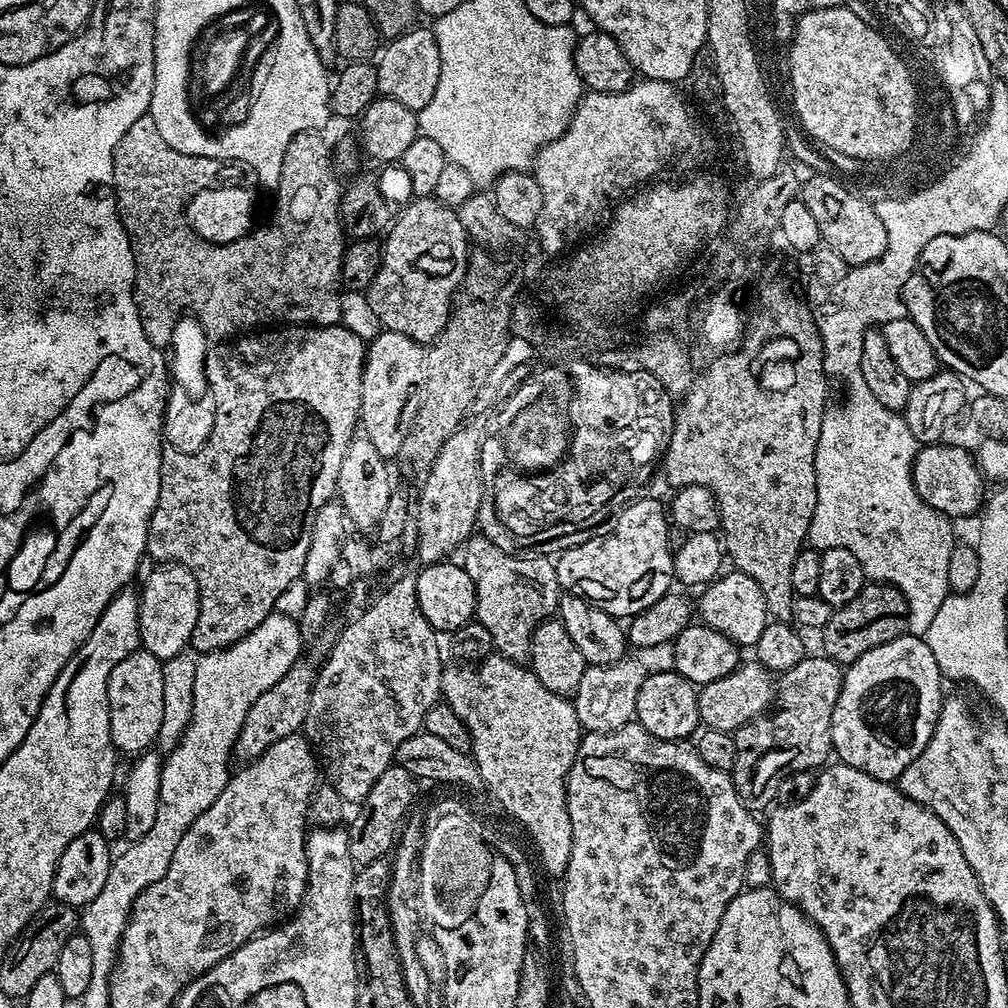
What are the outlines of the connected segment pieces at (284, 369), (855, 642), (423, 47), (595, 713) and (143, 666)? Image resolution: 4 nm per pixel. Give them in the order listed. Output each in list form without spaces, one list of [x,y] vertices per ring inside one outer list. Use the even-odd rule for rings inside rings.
[[[322,324],[319,326],[276,326],[271,330],[260,330],[255,334],[244,334],[239,338],[233,339],[231,342],[216,342],[209,347],[207,354],[205,354],[205,378],[209,392],[212,398],[220,398],[218,403],[215,404],[215,412],[218,413],[218,420],[213,420],[214,434],[214,448],[218,454],[220,462],[226,462],[226,468],[216,468],[214,474],[208,476],[208,484],[204,486],[204,490],[186,490],[186,472],[182,472],[182,476],[176,476],[176,462],[162,462],[162,470],[160,471],[160,489],[158,490],[158,502],[156,509],[152,512],[152,517],[148,523],[148,546],[146,549],[149,557],[153,556],[154,559],[160,560],[156,562],[167,562],[169,565],[180,565],[188,568],[192,572],[193,577],[197,580],[197,586],[200,588],[200,613],[198,620],[194,625],[194,630],[191,639],[191,647],[197,648],[197,653],[203,654],[205,652],[217,652],[219,648],[228,648],[234,642],[238,642],[246,634],[250,634],[258,626],[262,626],[271,612],[276,611],[276,603],[278,598],[281,597],[282,592],[286,590],[290,582],[295,579],[303,577],[304,567],[306,566],[307,551],[311,544],[311,530],[314,528],[315,515],[318,514],[319,508],[331,501],[334,496],[334,489],[338,482],[338,470],[342,470],[342,458],[346,458],[346,450],[350,446],[353,436],[358,432],[358,421],[360,419],[360,399],[362,398],[362,374],[364,373],[364,358],[366,355],[366,340],[365,337],[360,337],[358,333],[351,332],[350,329],[344,328],[340,324]]]
[[[868,582],[858,594],[858,598],[833,611],[830,622],[826,622],[819,636],[824,643],[823,655],[841,666],[847,666],[862,658],[866,650],[874,650],[874,646],[882,646],[907,632],[908,603],[902,590],[898,590],[893,584]]]
[[[413,26],[396,40],[387,41],[375,61],[379,95],[394,102],[402,102],[402,106],[417,114],[428,105],[430,98],[434,98],[434,90],[438,90],[438,78],[442,74],[442,58],[435,31],[431,27],[420,27]]]
[[[625,658],[606,666],[588,667],[582,674],[582,682],[578,682],[578,690],[574,697],[581,729],[585,733],[617,732],[622,726],[633,723],[638,690],[642,690],[645,675],[646,668],[631,658]]]
[[[143,648],[122,659],[107,679],[107,704],[110,706],[110,738],[119,753],[147,751],[160,735],[165,714],[165,674],[163,661]]]

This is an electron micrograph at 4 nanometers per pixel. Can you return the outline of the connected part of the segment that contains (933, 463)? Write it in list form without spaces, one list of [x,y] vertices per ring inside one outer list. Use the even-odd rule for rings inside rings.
[[[933,442],[921,447],[912,467],[912,481],[920,497],[934,510],[949,518],[975,517],[986,500],[986,479],[977,464],[977,457],[971,451],[959,449],[958,446]]]

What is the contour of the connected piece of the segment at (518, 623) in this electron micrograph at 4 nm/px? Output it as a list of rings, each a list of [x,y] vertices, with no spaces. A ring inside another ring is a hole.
[[[483,534],[468,537],[463,552],[462,566],[470,574],[476,591],[475,623],[486,626],[499,655],[517,662],[527,661],[534,630],[560,606],[562,589],[555,563],[544,554],[515,556],[508,548],[496,548]]]

